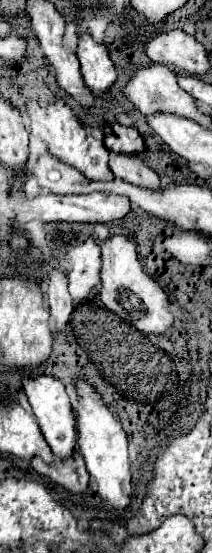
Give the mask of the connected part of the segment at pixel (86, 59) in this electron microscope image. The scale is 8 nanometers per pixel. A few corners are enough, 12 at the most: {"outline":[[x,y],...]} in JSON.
{"outline":[[80,32],[78,60],[94,96],[108,94],[116,70],[106,46]]}

